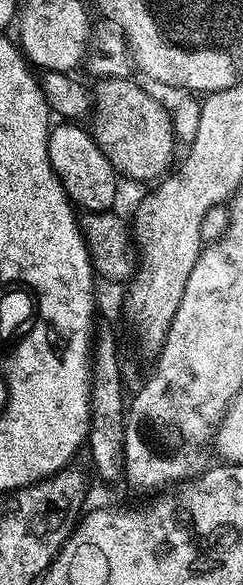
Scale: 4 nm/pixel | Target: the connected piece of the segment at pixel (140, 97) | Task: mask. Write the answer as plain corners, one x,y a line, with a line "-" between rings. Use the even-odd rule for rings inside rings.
112,77
100,80
98,85
99,90
95,89
93,93
89,132
97,147
101,147
105,159
109,159
120,178
142,183
162,178
176,160
177,140
171,114
156,97
150,92
147,94
135,79

